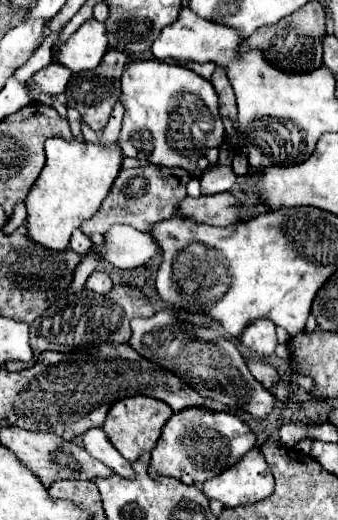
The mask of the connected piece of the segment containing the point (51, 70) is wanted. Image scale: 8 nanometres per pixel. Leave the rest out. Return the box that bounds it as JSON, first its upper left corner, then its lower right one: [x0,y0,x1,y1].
[25,62,71,100]

